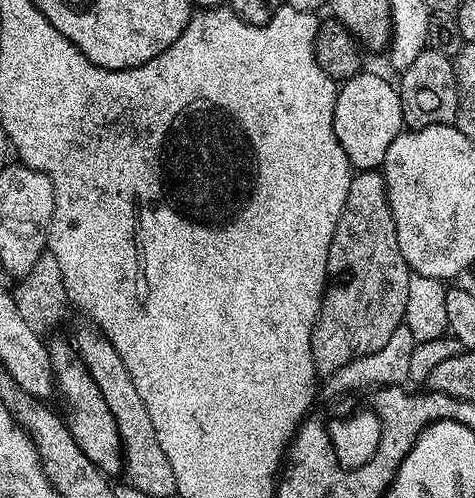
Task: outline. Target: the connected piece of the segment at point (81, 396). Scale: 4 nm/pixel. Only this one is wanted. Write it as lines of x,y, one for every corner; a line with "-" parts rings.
69,339
53,341
50,344
50,357
54,363
54,376
57,387
63,392
74,421
69,421
70,433
74,435
75,442
82,447
82,452
103,473
121,473
124,468
124,448
120,443
118,425
114,422
114,415
110,407
104,402
102,391
90,374
85,361
76,351

